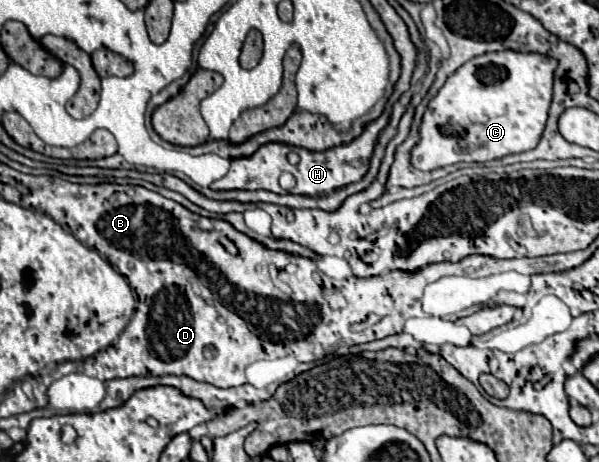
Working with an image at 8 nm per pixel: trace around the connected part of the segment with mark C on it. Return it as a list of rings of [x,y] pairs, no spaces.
[[[497,51],[459,67],[423,115],[421,141],[411,157],[413,165],[433,171],[459,161],[487,163],[535,149],[545,131],[557,65],[559,61],[547,55]]]

